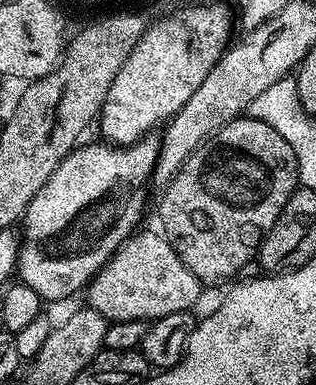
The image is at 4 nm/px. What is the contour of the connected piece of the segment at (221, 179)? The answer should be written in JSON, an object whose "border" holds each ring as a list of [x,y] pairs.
{"border":[[[244,114],[208,138],[162,189],[162,235],[204,285],[230,281],[245,262],[256,259],[260,242],[298,187],[293,146],[273,126]]]}

